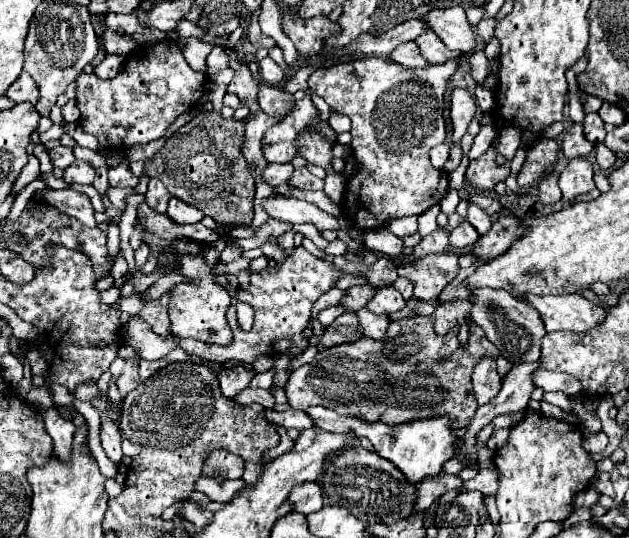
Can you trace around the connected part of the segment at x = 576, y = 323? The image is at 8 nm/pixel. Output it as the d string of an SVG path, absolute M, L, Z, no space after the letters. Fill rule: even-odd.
M537 295L525 301L541 313L547 331L589 333L605 321L605 309L583 295Z

